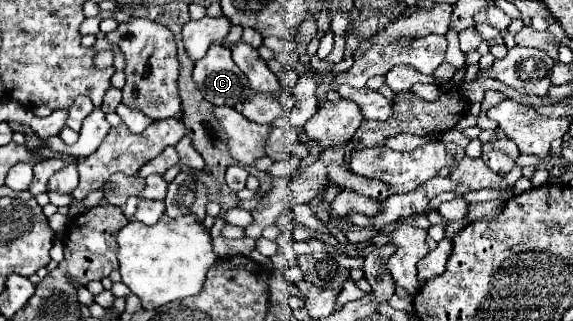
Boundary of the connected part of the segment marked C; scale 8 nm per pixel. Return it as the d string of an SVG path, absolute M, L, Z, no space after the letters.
M212 43L208 53L194 63L194 81L212 105L236 107L254 93L246 75L232 61L230 49L220 43Z

